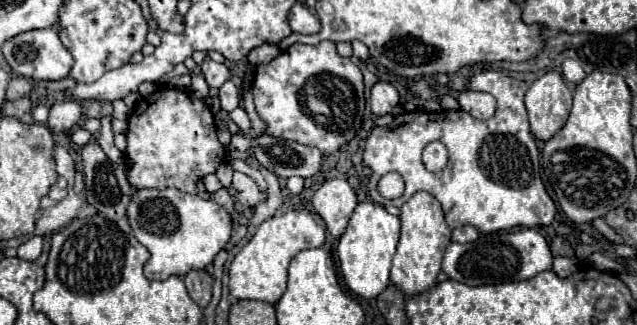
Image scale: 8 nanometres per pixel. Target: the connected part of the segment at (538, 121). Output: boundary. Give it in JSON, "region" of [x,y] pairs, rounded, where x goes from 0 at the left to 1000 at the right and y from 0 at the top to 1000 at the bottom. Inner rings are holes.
{"region":[[[865,215],[843,240],[824,289],[824,326],[840,425],[865,425],[874,400],[884,394],[896,338],[896,283],[884,234]]]}

